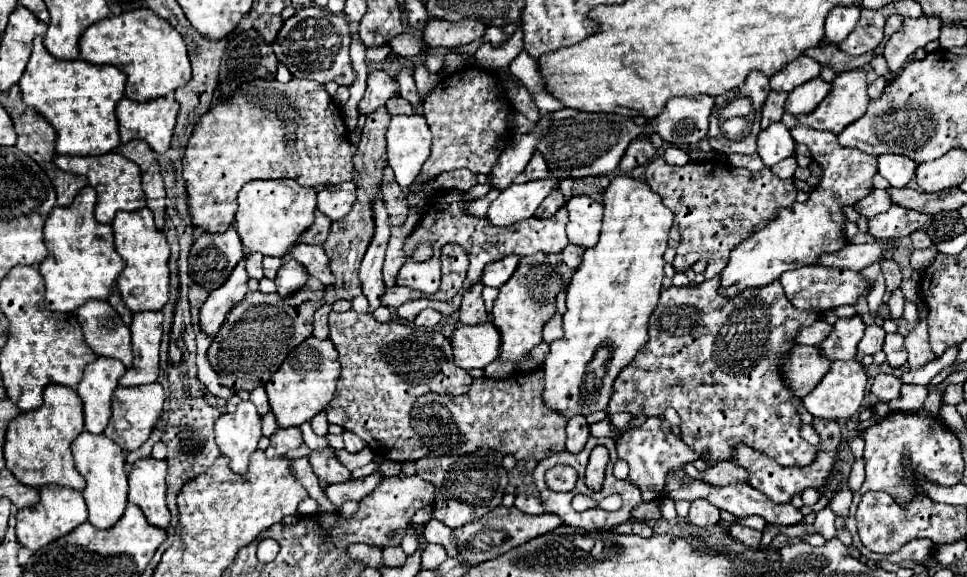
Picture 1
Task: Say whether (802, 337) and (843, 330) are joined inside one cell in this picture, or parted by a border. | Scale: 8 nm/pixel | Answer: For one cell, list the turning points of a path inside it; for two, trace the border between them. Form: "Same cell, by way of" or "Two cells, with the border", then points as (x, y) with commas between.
Two cells, with the border (820, 346), (821, 342), (833, 331), (833, 325)

